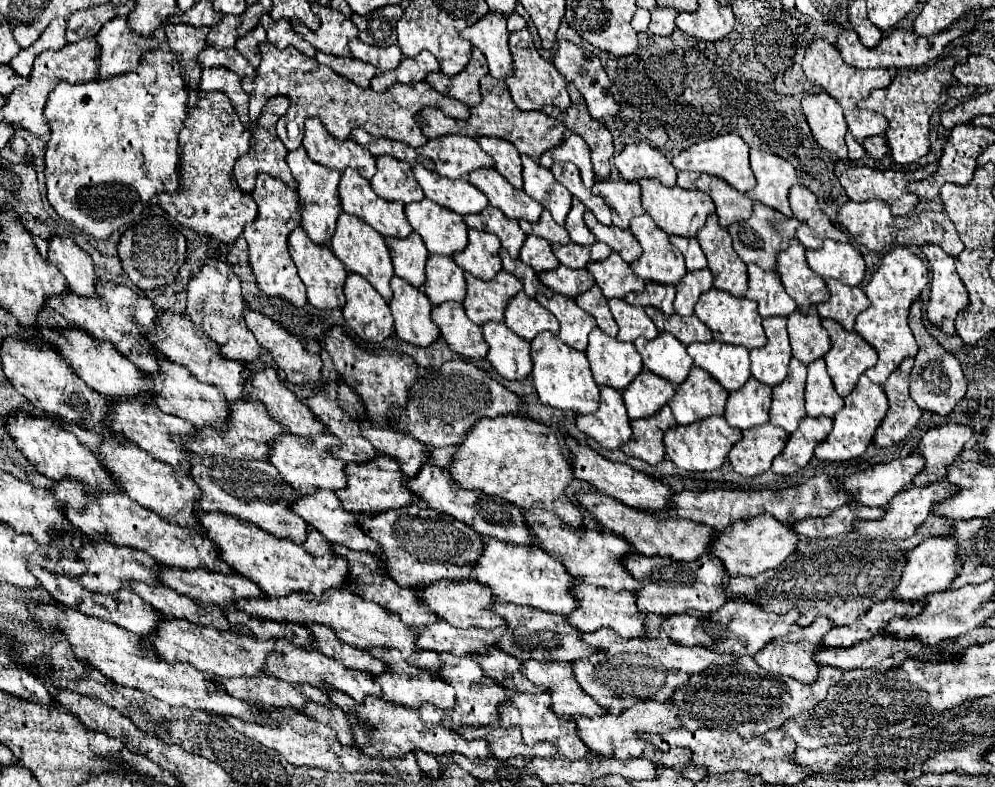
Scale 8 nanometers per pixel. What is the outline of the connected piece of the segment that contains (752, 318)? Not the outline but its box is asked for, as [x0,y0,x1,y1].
[696,288,766,350]

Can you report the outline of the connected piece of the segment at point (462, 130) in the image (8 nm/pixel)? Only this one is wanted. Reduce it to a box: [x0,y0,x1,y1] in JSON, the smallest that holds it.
[418,74,566,164]

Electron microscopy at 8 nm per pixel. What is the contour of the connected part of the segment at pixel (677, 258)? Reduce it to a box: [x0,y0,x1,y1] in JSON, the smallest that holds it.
[630,214,688,284]

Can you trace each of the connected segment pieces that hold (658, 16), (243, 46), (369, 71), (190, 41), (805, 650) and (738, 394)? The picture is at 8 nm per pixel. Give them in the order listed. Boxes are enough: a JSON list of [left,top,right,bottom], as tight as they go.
[[648,8,678,36],[236,24,266,68],[316,52,376,88],[166,24,210,60],[754,616,832,684],[724,378,772,430]]

